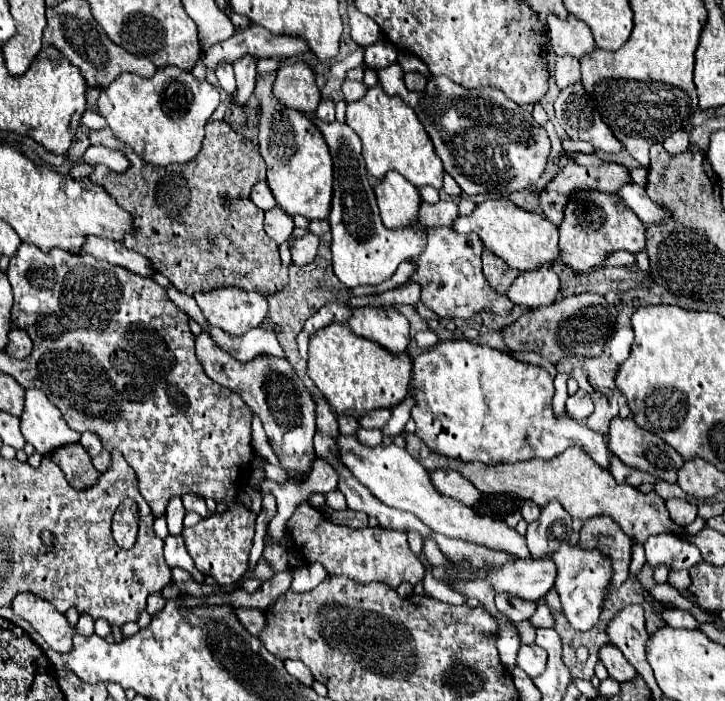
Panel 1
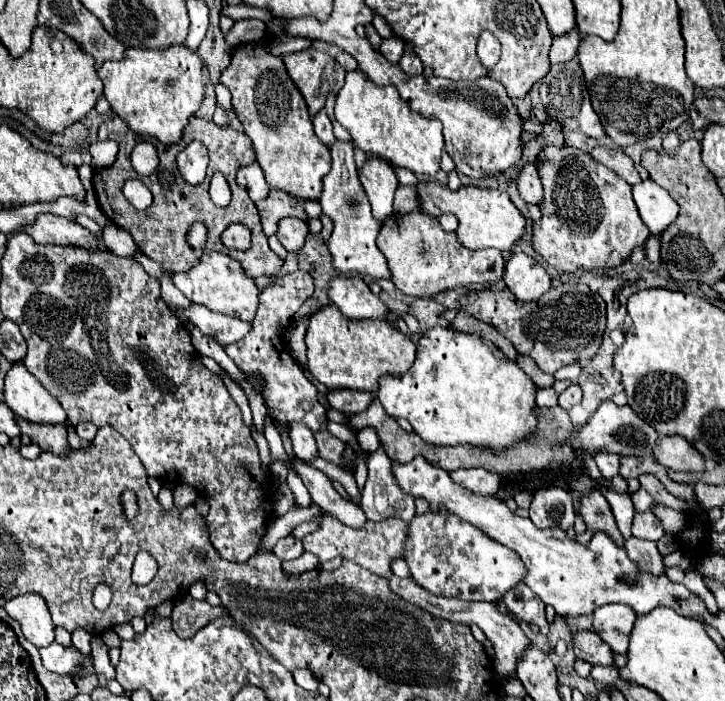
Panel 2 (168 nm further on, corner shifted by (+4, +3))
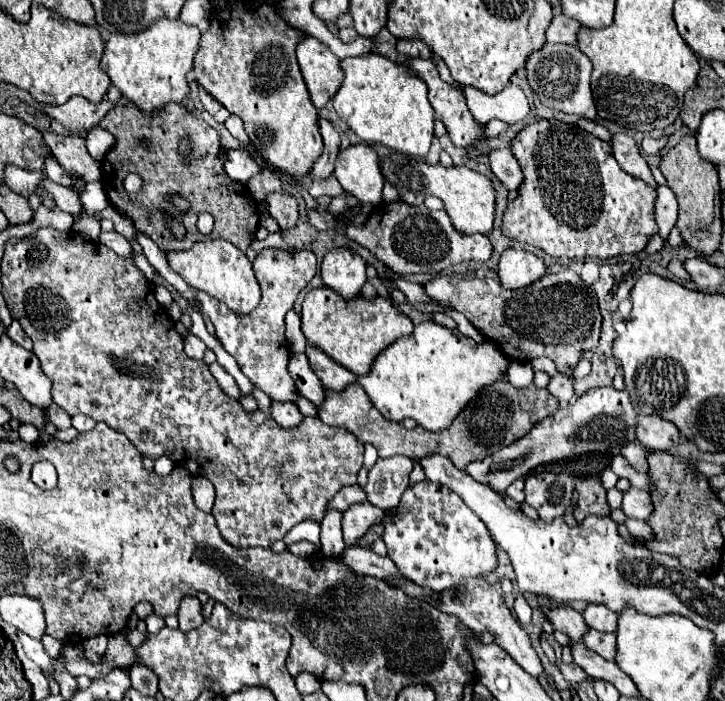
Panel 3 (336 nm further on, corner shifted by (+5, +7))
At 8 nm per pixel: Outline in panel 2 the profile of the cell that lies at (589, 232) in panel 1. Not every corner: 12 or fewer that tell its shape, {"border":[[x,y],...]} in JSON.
{"border":[[572,146],[536,158],[532,248],[562,272],[624,264],[650,230],[632,186]]}

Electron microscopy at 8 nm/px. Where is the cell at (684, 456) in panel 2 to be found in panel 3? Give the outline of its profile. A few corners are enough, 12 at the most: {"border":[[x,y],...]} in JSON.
{"border":[[657,414],[639,416],[637,438],[649,450],[681,442],[677,426]]}

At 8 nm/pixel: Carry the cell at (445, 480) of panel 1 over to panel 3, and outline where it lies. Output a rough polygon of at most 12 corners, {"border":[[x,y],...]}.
{"border":[[593,388],[465,472],[503,492],[539,464],[637,440],[627,390]]}

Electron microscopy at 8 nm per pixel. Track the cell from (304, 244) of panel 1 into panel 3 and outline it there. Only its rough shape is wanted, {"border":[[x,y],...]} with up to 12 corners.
{"border":[[269,194],[269,212],[281,230],[295,226],[299,218],[295,196]]}

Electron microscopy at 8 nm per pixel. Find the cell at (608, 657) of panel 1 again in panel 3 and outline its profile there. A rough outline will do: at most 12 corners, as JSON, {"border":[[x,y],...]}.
{"border":[[569,606],[545,610],[553,628],[575,644],[589,632],[583,616]]}

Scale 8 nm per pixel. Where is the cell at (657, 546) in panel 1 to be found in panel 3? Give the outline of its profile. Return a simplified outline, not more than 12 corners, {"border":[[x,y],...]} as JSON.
{"border":[[629,488],[623,496],[627,518],[649,522],[653,502],[647,492]]}

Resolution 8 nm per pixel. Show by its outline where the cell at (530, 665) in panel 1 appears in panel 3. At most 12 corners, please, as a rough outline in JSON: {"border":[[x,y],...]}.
{"border":[[347,548],[341,560],[357,574],[391,582],[393,560],[365,548]]}

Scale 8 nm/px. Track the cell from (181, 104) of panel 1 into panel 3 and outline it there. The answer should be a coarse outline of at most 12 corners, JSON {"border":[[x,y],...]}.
{"border":[[201,32],[111,34],[101,70],[147,116],[181,102]]}

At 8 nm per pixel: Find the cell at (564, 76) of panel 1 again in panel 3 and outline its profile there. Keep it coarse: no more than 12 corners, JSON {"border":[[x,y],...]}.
{"border":[[565,14],[553,16],[547,28],[549,44],[575,46],[577,20]]}

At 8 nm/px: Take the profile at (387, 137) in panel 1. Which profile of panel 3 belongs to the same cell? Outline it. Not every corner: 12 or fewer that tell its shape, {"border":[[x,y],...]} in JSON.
{"border":[[379,54],[343,58],[339,118],[423,158],[425,82]]}

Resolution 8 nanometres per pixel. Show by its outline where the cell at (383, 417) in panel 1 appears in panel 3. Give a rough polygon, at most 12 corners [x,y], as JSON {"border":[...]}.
{"border":[[307,346],[313,372],[323,388],[343,392],[357,376],[319,348]]}

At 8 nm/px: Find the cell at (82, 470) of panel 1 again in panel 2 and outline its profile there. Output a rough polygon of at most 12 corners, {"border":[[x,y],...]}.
{"border":[[14,416],[22,434],[44,452],[64,456],[66,426],[30,424]]}

